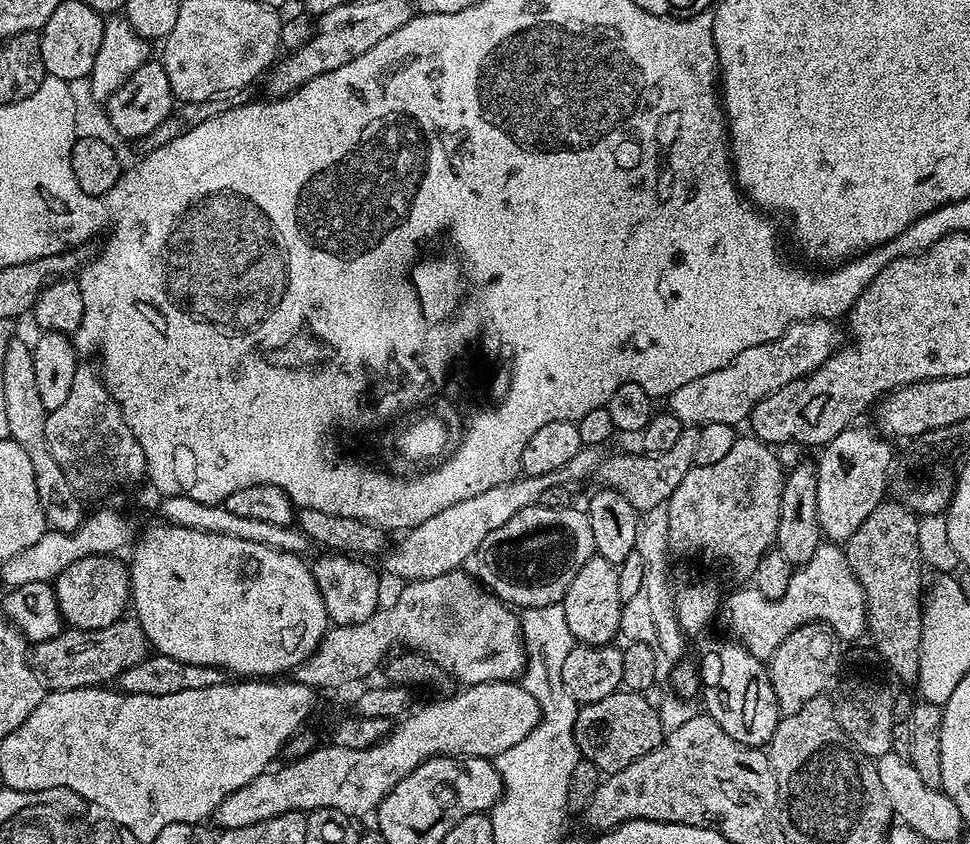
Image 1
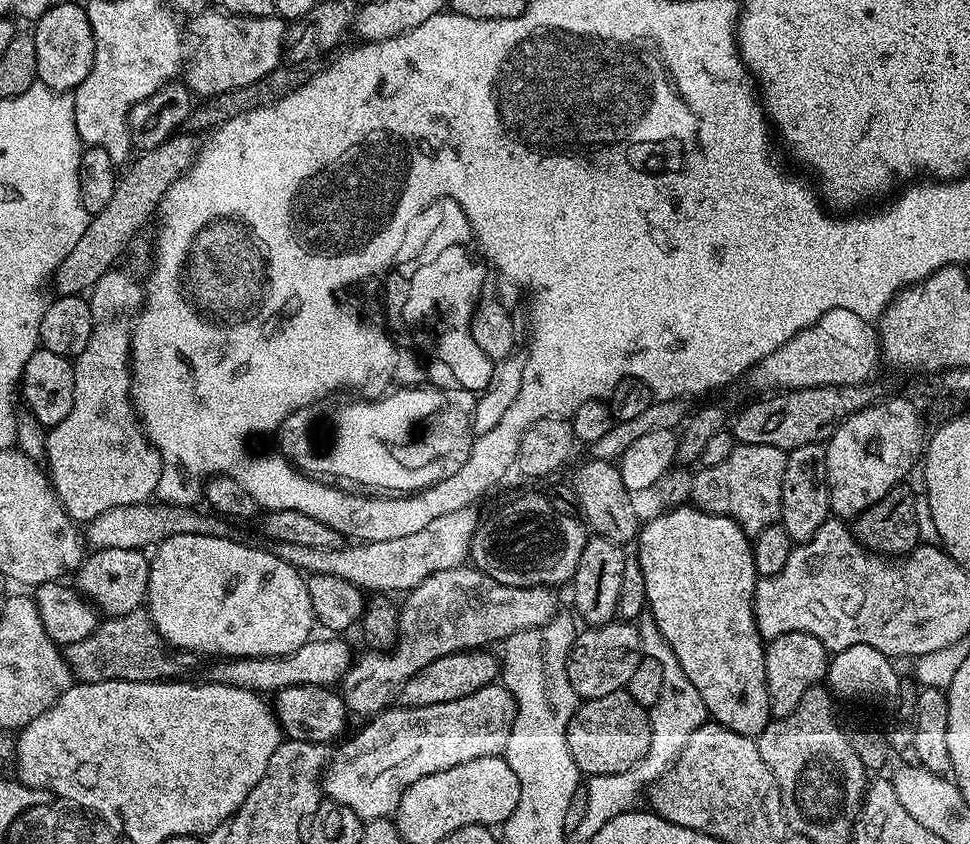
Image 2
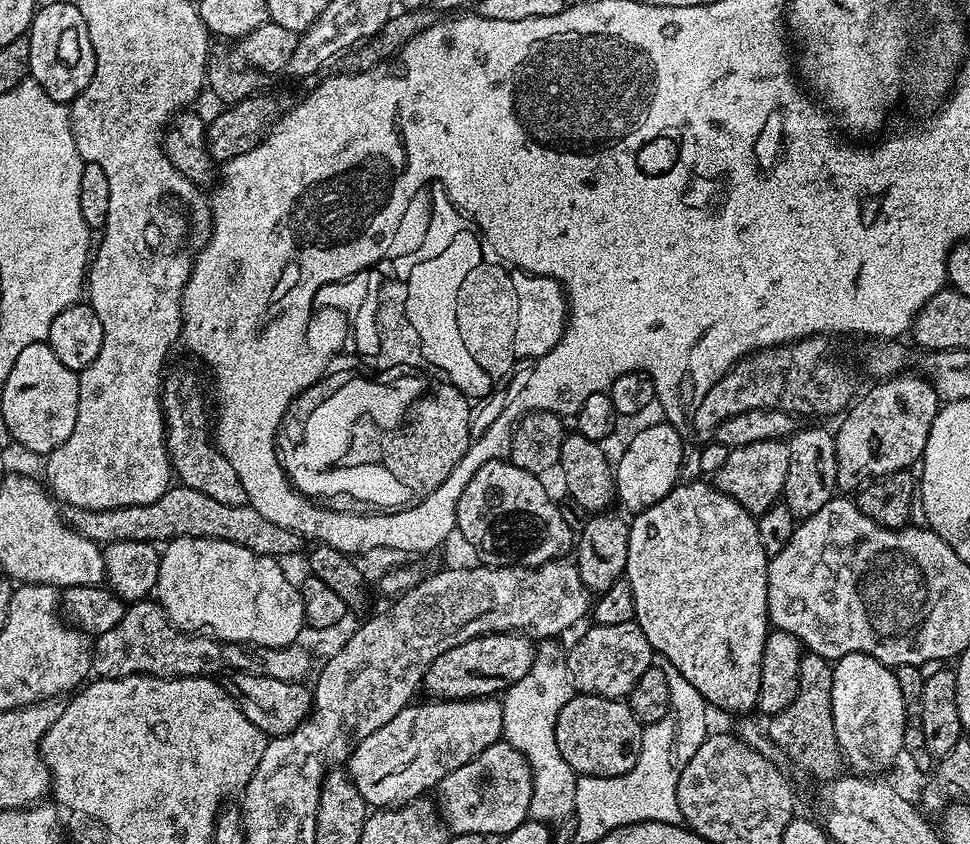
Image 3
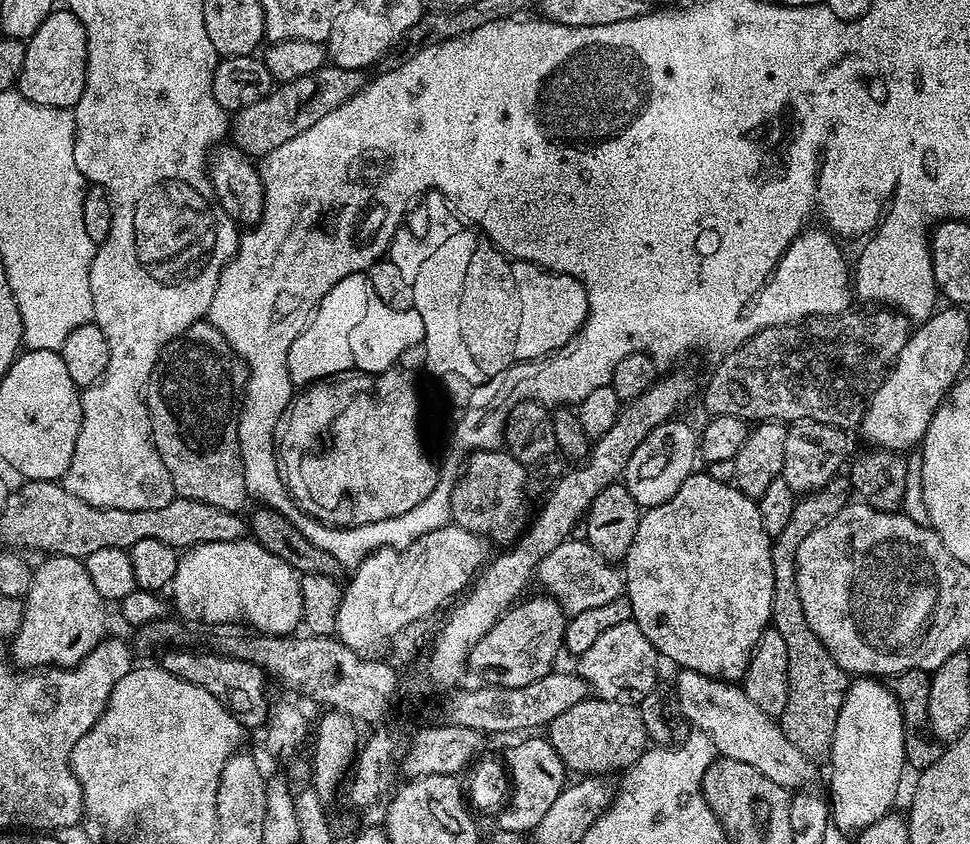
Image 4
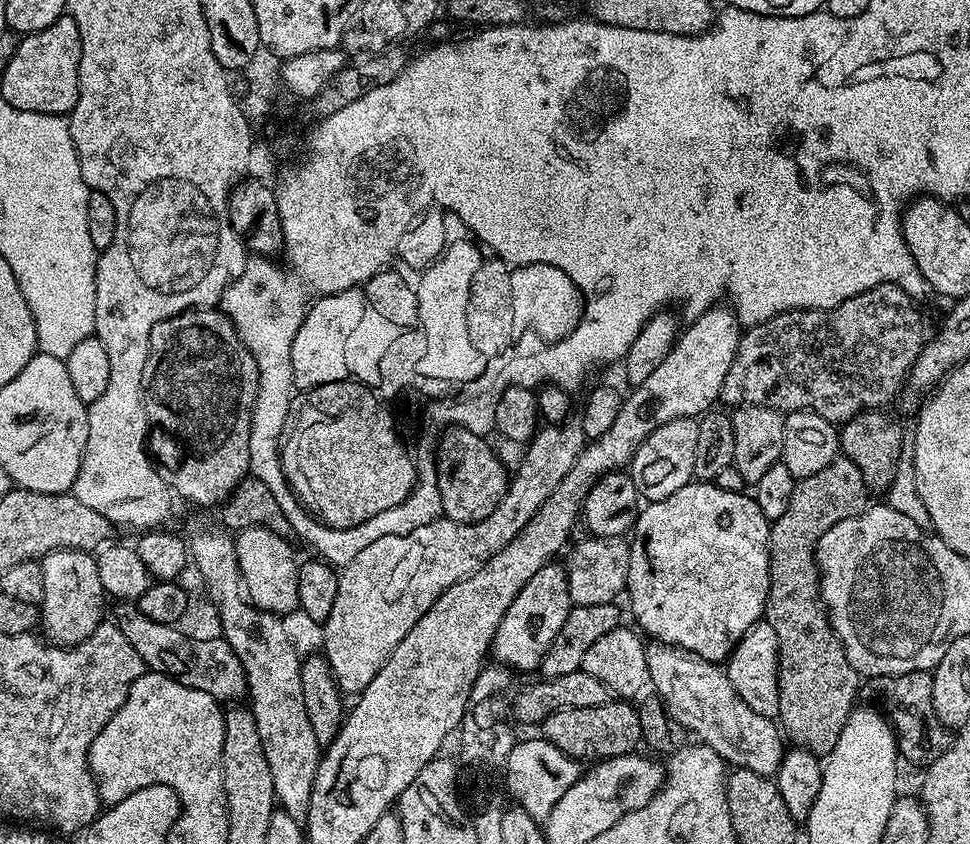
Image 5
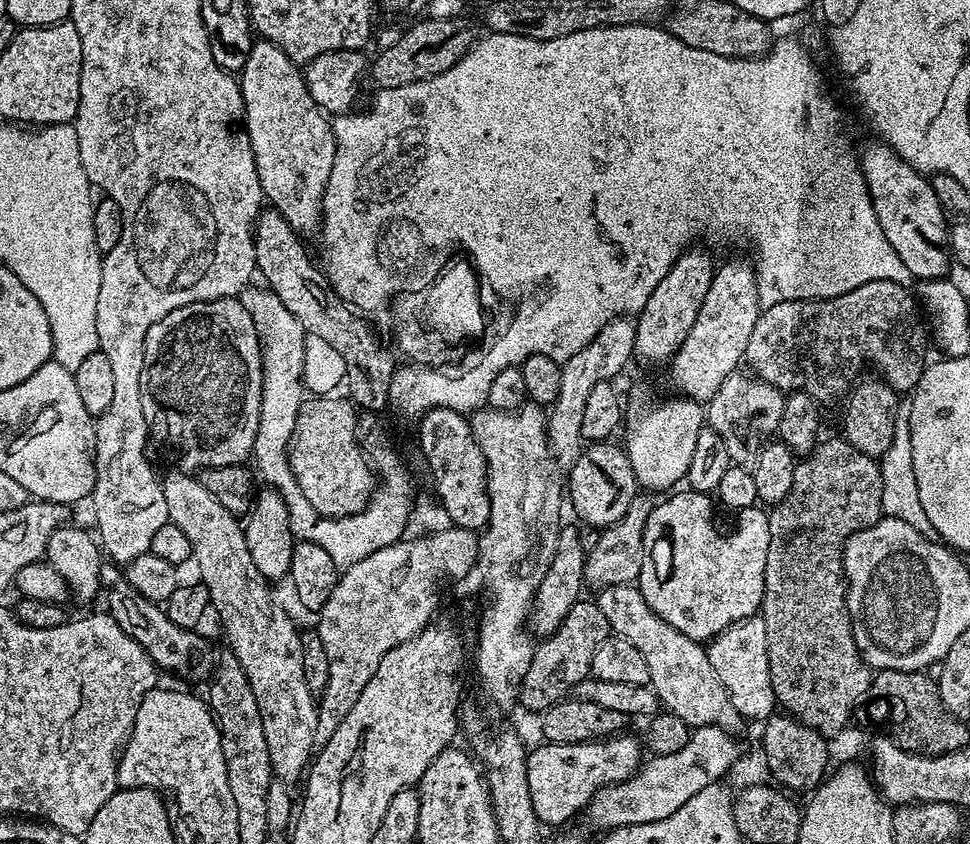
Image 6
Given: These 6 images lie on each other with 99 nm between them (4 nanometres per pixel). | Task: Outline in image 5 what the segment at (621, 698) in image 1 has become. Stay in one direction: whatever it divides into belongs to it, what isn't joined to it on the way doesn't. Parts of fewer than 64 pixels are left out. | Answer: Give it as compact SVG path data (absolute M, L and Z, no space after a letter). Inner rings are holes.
M609 702L602 706L590 706L586 710L562 710L550 714L539 725L538 732L543 739L553 744L562 754L577 762L599 762L615 756L627 756L637 751L642 744L640 714L628 702Z

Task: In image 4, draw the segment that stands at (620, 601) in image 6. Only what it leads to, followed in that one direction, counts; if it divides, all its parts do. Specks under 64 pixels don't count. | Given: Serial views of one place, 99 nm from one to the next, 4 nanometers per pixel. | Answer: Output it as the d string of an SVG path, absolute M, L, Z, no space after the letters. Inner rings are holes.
M680 670L676 676L676 696L680 699L680 712L692 723L691 727L697 732L705 732L712 739L717 753L720 756L729 756L738 762L746 762L746 766L754 766L761 774L766 774L770 782L778 782L778 786L789 790L800 790L805 786L812 786L816 780L817 761L806 758L790 738L780 728L779 723L773 717L767 716L750 698L746 698L743 687L725 680L716 680L713 676L703 676L697 672Z

